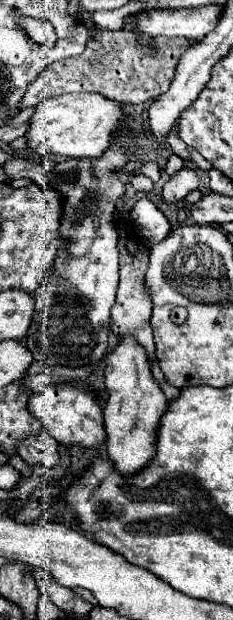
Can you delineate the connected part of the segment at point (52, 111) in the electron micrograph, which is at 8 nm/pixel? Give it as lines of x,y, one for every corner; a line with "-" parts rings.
66,93
36,105
24,137
28,149
42,157
96,157
108,147
108,139
122,123
126,123
126,115
120,103
102,99
102,95
96,93

